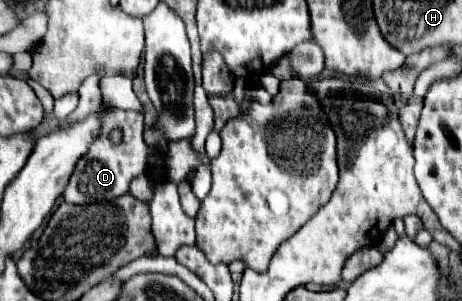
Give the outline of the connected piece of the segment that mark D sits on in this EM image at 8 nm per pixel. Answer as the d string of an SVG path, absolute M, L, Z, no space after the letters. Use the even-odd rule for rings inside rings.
M107 108L101 114L101 134L91 142L89 152L79 158L69 184L65 186L63 198L67 204L93 204L113 200L129 190L129 182L133 176L143 174L147 168L147 144L143 142L143 114L135 110ZM113 128L123 130L123 142L113 146L109 142L109 132Z

